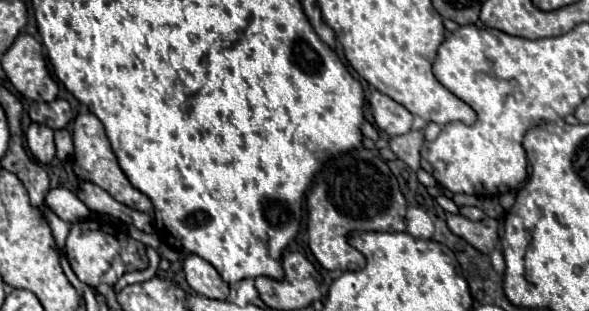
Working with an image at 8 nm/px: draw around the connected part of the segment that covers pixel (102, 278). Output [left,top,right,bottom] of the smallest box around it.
[65,219,149,287]

